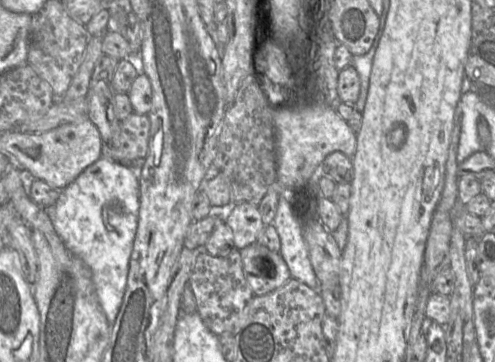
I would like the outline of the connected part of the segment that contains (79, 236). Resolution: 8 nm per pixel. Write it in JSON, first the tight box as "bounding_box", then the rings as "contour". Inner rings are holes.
{"bounding_box":[46,155,139,325],"contour":[[[102,155],[62,189],[51,208],[46,208],[67,250],[90,269],[100,305],[110,325],[115,323],[126,290],[139,207],[139,180],[133,170]]]}

